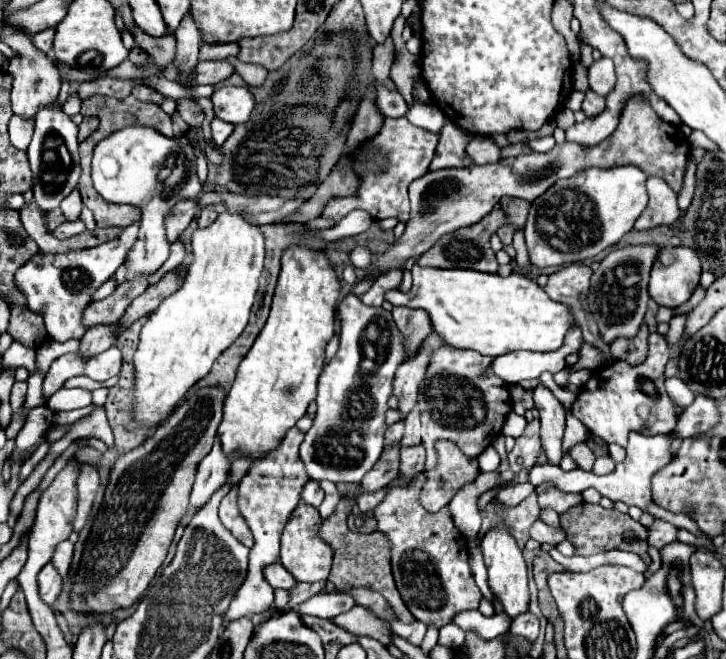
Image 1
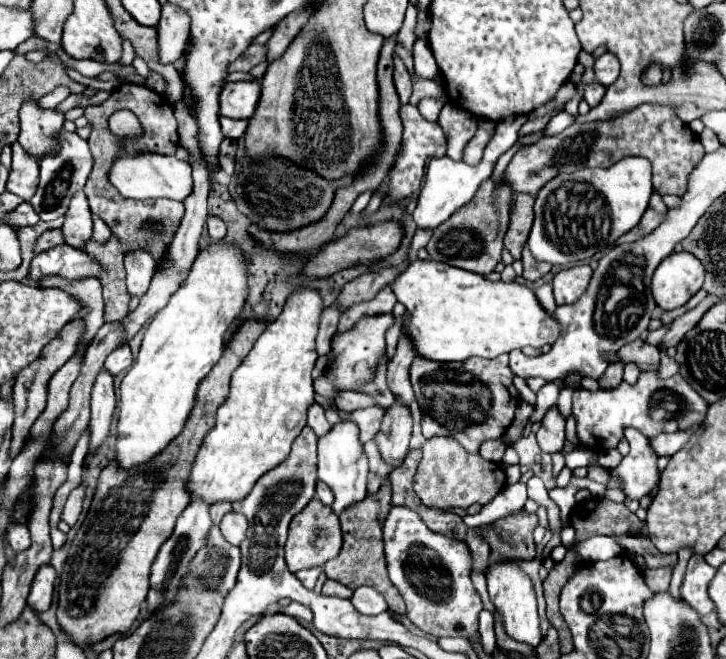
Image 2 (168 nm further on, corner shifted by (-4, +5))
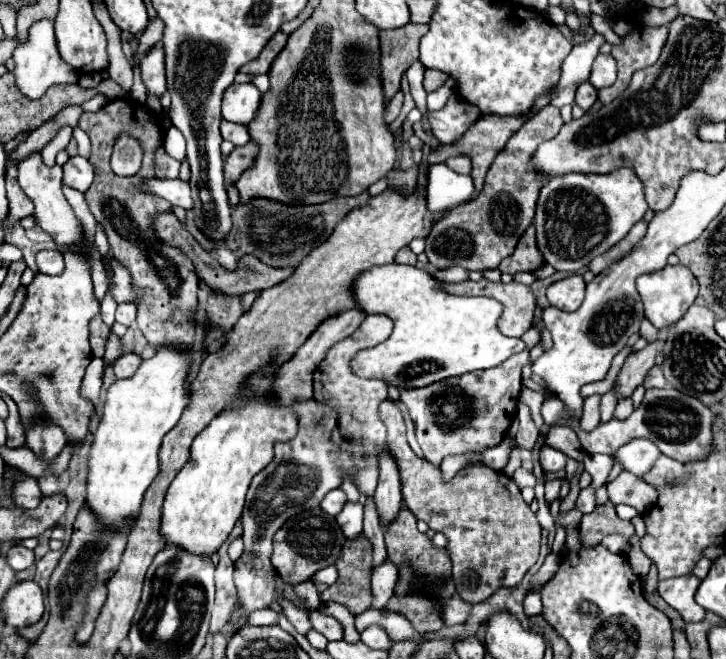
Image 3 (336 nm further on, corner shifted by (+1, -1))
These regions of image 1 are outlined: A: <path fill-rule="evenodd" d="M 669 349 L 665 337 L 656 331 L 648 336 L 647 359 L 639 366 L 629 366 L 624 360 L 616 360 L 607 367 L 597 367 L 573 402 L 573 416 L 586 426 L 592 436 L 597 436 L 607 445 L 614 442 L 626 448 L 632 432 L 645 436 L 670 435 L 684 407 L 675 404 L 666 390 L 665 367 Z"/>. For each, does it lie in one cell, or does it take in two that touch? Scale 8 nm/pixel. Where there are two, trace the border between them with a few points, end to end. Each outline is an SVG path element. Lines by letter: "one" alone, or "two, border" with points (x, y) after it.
A: one

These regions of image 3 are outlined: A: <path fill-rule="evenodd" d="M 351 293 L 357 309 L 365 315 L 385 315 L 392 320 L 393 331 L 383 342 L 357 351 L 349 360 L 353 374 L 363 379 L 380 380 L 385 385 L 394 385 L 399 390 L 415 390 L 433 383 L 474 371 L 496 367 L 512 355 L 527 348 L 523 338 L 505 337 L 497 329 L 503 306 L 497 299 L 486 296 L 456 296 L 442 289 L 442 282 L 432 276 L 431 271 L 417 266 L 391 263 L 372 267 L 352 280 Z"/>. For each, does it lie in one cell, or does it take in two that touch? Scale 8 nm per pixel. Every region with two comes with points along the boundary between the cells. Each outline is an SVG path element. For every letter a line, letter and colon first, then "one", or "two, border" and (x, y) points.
A: one

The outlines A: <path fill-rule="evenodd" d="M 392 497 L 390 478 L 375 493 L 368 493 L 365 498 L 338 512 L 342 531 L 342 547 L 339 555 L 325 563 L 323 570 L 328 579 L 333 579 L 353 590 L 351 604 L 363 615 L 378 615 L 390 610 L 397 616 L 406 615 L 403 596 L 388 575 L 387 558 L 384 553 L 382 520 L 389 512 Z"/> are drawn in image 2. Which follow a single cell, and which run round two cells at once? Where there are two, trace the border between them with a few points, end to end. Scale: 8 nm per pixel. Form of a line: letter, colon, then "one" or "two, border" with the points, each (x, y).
A: two, border (353, 590), (358, 585), (372, 586), (382, 596), (389, 609)

